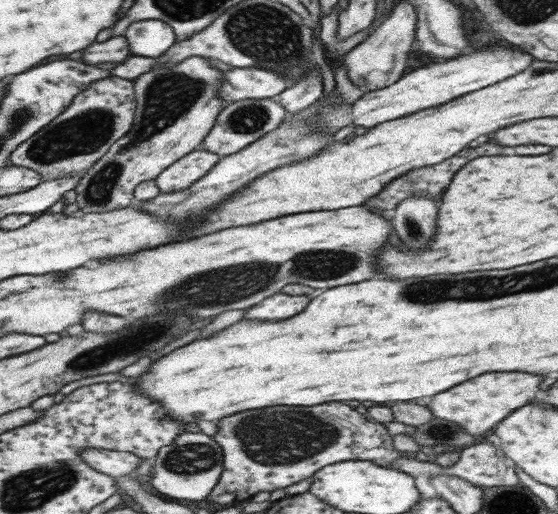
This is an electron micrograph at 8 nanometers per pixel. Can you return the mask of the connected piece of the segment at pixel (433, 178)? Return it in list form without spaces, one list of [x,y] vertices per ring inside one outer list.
[[[483,143],[479,147],[473,147],[473,149],[461,149],[457,155],[441,161],[441,163],[436,163],[435,165],[430,165],[427,167],[413,168],[407,171],[407,173],[402,173],[397,176],[397,179],[393,179],[391,183],[387,183],[375,197],[367,199],[365,201],[365,207],[377,207],[377,209],[395,209],[395,205],[407,197],[425,197],[425,199],[433,199],[435,195],[439,195],[451,181],[453,173],[457,169],[463,167],[463,163],[467,163],[469,159],[475,159],[475,157],[481,157],[481,155],[503,155],[505,149],[499,147],[497,143]]]

